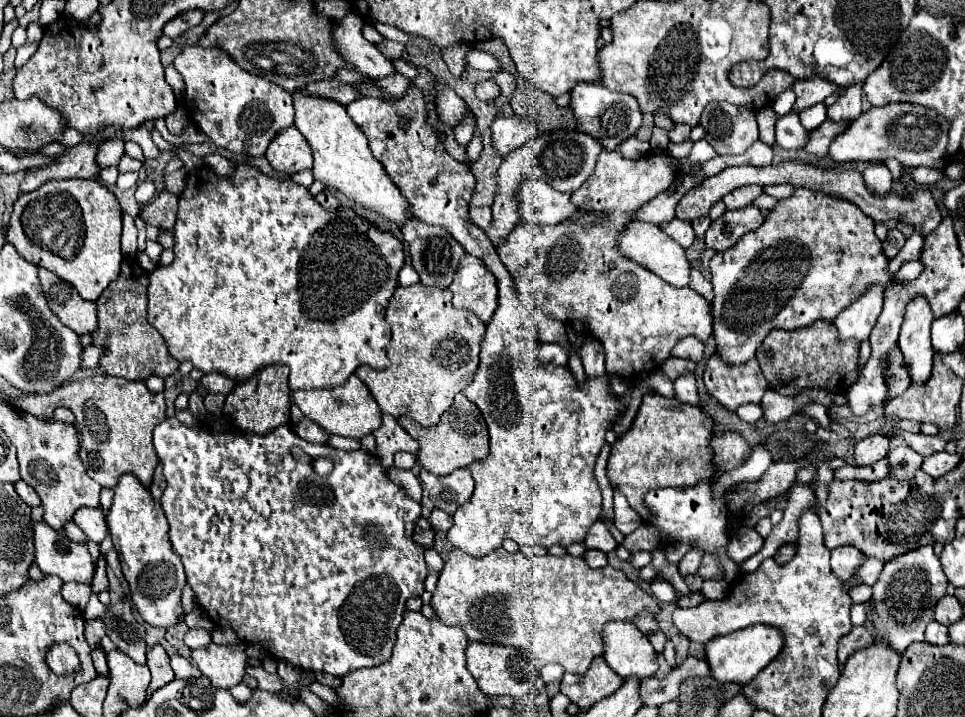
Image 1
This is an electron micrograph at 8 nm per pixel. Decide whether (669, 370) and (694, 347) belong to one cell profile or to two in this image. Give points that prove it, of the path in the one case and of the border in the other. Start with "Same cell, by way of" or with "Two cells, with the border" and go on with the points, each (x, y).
Two cells, with the border (671, 355), (675, 356), (676, 358), (688, 359), (689, 361), (695, 362), (696, 364)

